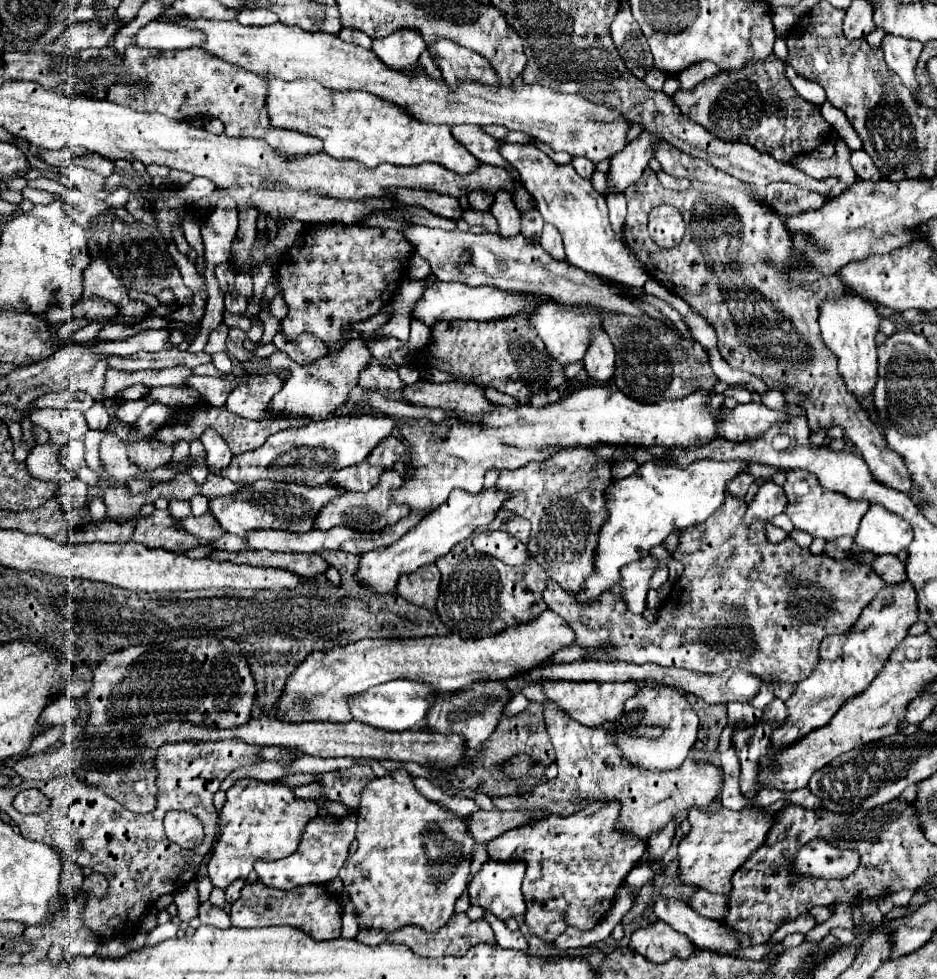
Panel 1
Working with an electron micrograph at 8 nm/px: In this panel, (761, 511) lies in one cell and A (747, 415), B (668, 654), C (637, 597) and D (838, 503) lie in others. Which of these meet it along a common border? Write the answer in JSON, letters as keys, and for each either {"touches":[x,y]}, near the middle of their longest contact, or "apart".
{"A":"apart","B":{"touches":[753,521]},"C":"apart","D":{"touches":[786,497]}}

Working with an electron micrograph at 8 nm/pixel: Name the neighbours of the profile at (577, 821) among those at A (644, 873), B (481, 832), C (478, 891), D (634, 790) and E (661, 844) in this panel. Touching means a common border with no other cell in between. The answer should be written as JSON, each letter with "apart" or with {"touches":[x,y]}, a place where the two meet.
{"A":{"touches":[632,868]},"B":{"touches":[511,829]},"C":{"touches":[522,880]},"D":{"touches":[617,819]},"E":{"touches":[645,849]}}

